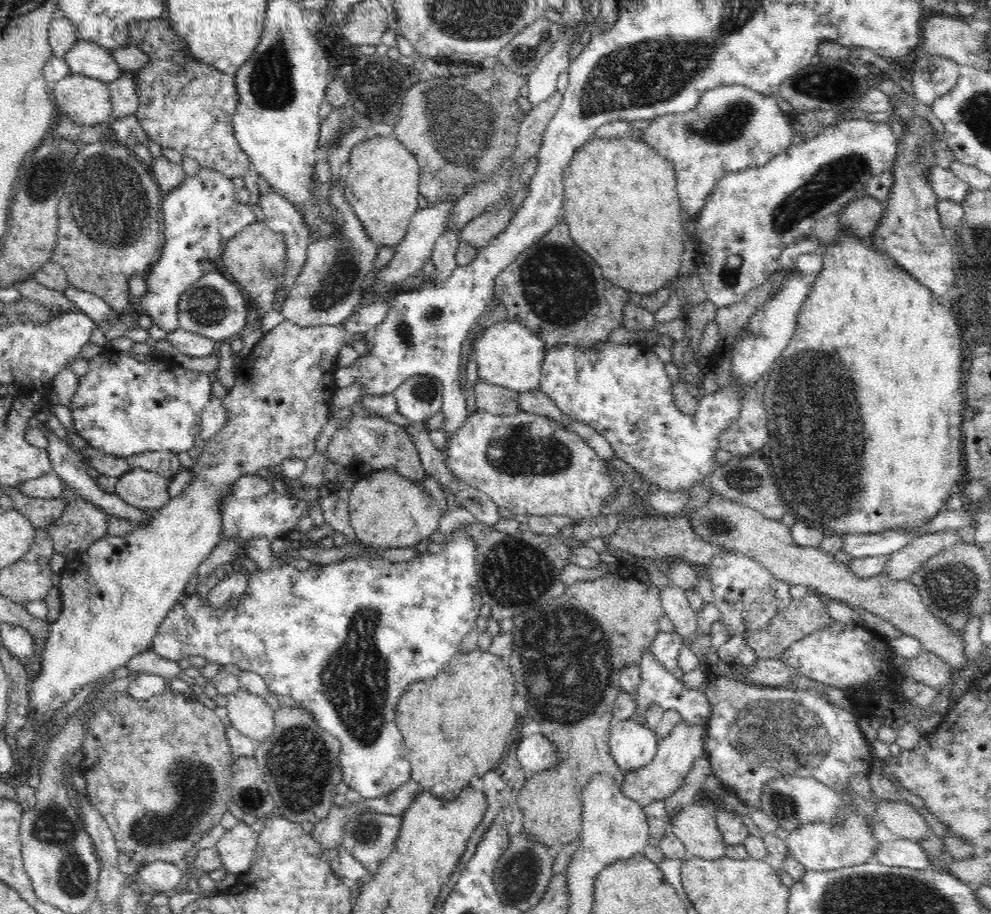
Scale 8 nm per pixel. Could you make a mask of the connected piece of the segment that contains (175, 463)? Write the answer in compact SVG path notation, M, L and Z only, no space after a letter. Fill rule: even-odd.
M165 450L132 454L132 456L126 457L125 460L133 468L152 471L167 479L178 474L178 472L184 468L180 464L176 453Z

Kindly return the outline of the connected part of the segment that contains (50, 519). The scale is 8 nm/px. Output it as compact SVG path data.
M19 485L11 488L2 486L2 490L4 491L4 494L10 495L16 510L28 518L35 529L47 529L55 522L55 520L58 520L60 515L64 512L64 508L66 508L67 502L69 501L64 496L58 498L34 498L26 495L26 493L22 493L22 489L20 489Z

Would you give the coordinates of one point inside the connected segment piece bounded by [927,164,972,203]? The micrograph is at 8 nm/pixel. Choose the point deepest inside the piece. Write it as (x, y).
(947, 186)

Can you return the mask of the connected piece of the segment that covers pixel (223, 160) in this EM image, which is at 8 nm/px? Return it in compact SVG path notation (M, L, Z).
M162 17L153 21L131 22L127 29L129 44L143 50L149 58L149 61L140 70L135 71L134 75L139 98L139 108L135 114L150 140L162 149L176 150L182 156L190 157L198 161L202 167L215 170L230 180L244 177L252 169L252 164L235 138L233 128L233 115L240 102L235 77L194 57L171 22L166 22Z

